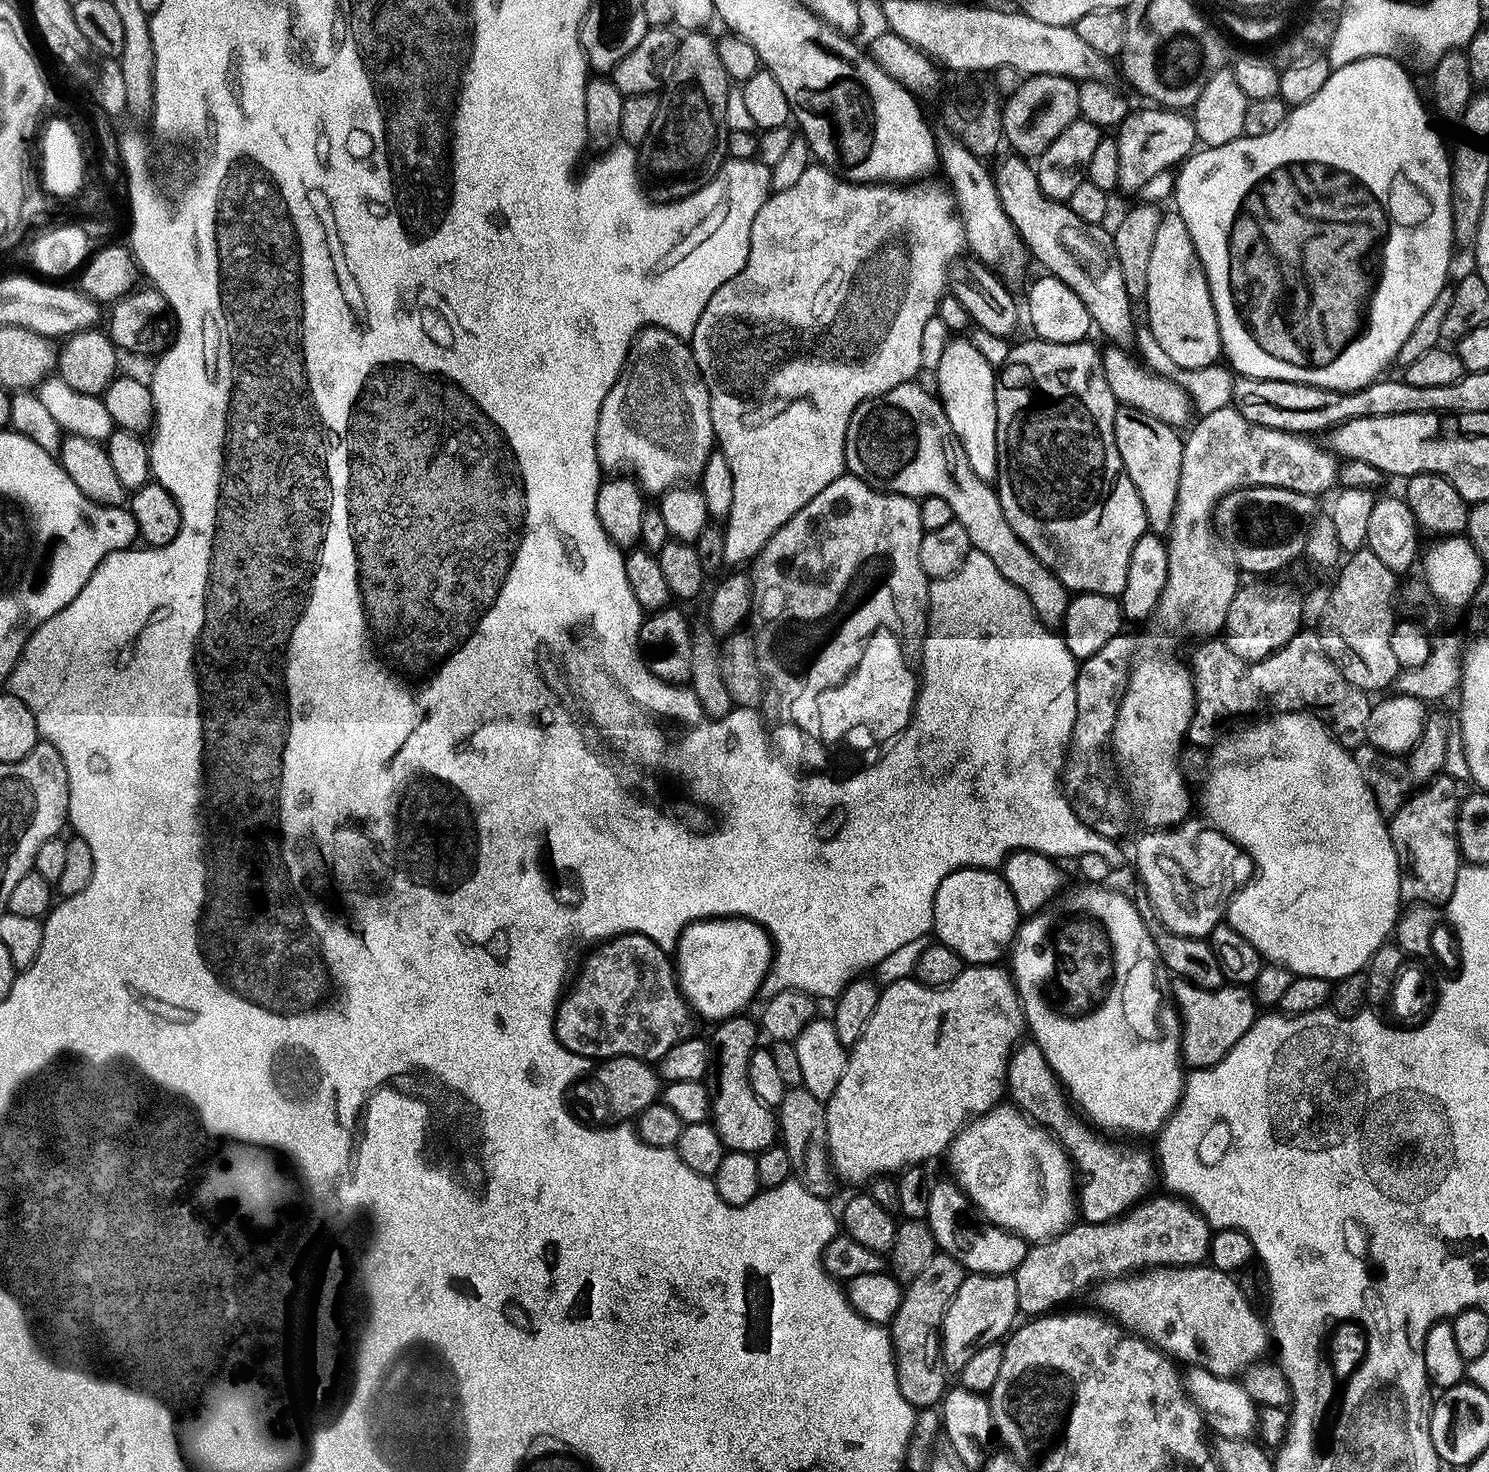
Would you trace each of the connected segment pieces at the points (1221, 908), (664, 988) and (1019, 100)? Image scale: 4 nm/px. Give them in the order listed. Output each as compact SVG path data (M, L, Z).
M1189 818L1176 828L1169 828L1167 830L1160 830L1155 833L1156 840L1152 836L1148 836L1140 844L1140 849L1136 852L1136 872L1139 883L1144 885L1146 894L1150 898L1150 902L1156 911L1156 917L1164 923L1165 928L1168 928L1174 934L1179 936L1195 936L1197 938L1211 937L1211 932L1215 930L1226 916L1226 905L1230 900L1230 887L1228 888L1228 879L1232 876L1232 863L1236 860L1236 852L1238 853L1237 845L1233 844L1232 840L1226 833L1220 831L1219 828L1213 826L1211 823L1205 822L1203 819Z
M627 932L624 936L613 936L611 940L605 940L595 945L589 952L592 953L589 954L588 961L585 962L584 969L581 970L580 977L576 980L576 985L574 985L574 980L571 987L565 991L559 1006L556 1008L556 1037L563 1048L592 1062L603 1062L615 1056L629 1056L630 1058L638 1058L639 1060L658 1062L664 1057L666 1050L673 1048L680 1040L693 1035L692 1020L694 1021L694 1013L688 1007L687 1000L685 1000L680 992L673 961L670 959L669 953L663 952L653 940L637 932Z
M1038 74L1021 79L1020 84L1003 101L1003 139L1011 151L1021 158L1038 158L1054 142L1066 126L1070 126L1080 116L1078 90L1080 84L1065 76Z

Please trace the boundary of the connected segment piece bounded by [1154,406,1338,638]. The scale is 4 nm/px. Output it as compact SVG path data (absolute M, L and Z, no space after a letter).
M1231 406L1203 413L1199 419L1191 425L1192 433L1183 437L1182 474L1178 478L1178 494L1172 524L1166 533L1168 545L1166 586L1160 595L1154 620L1164 624L1168 632L1185 632L1188 636L1212 638L1225 631L1226 614L1230 614L1230 602L1234 602L1238 587L1237 569L1230 563L1229 557L1222 551L1214 535L1212 523L1216 503L1220 501L1221 496L1228 492L1237 492L1240 488L1285 488L1307 496L1319 497L1320 492L1337 483L1338 460L1325 445L1324 449L1322 445L1315 444L1312 441L1315 439L1299 432L1283 432L1258 426L1242 418L1240 411Z

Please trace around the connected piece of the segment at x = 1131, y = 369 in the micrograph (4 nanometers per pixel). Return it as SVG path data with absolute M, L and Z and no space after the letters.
M1108 346L1108 349L1106 347L1103 349L1100 358L1102 366L1104 367L1104 377L1110 386L1110 390L1114 394L1117 405L1135 406L1142 414L1152 416L1156 420L1160 420L1166 426L1171 426L1177 430L1183 429L1183 424L1186 423L1185 425L1187 425L1194 416L1194 405L1188 393L1185 392L1175 380L1169 380L1166 376L1159 376L1157 372L1151 372L1150 369L1144 367L1143 363L1137 362L1135 359L1132 361L1124 352L1127 351L1124 351L1121 347Z

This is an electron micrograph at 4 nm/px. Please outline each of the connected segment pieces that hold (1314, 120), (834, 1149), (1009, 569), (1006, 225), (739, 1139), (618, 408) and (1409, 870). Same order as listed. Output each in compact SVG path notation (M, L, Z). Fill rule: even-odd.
M1371 56L1329 71L1326 82L1314 98L1295 105L1287 118L1270 134L1240 136L1234 142L1217 148L1201 147L1193 151L1175 173L1175 211L1186 222L1200 267L1208 280L1212 305L1218 320L1222 352L1232 352L1227 363L1241 376L1263 380L1302 382L1339 392L1353 392L1371 384L1389 363L1395 361L1402 342L1418 318L1430 310L1434 298L1449 283L1448 267L1452 264L1452 177L1450 156L1428 121L1429 109L1420 101L1408 72L1392 56ZM1356 344L1356 352L1348 352Z
M977 964L968 966L963 971L955 973L943 987L928 987L915 978L895 981L883 985L878 1006L874 1006L874 1014L870 1022L866 1022L866 1030L862 1038L848 1052L848 1064L844 1068L842 1078L834 1090L834 1094L824 1106L826 1114L826 1138L828 1139L828 1159L832 1162L833 1173L841 1181L849 1180L852 1184L867 1185L877 1177L887 1177L889 1174L899 1173L909 1166L920 1166L923 1160L932 1160L935 1156L943 1157L948 1151L952 1139L960 1133L961 1128L969 1120L989 1112L991 1108L1005 1099L1008 1082L1008 1057L1012 1055L1017 1044L1021 1043L1025 1035L1026 1025L1024 1011L1020 1005L1020 996L1016 992L1016 984L1011 975L1004 972L996 964Z
M916 382L900 384L894 390L884 393L879 399L863 400L856 407L850 418L850 426L846 430L845 469L851 475L865 480L877 489L898 496L943 498L950 506L955 523L960 524L966 530L973 549L986 554L986 558L990 558L990 562L998 566L1002 578L1006 578L1006 582L1014 582L1014 586L1018 586L1018 590L1026 594L1030 606L1036 611L1036 617L1041 622L1053 630L1059 629L1063 625L1068 610L1070 599L1068 588L1056 577L1055 572L1047 569L1031 553L1019 540L1018 534L1014 534L1010 523L1006 522L1002 514L1002 506L999 498L996 497L995 489L987 481L978 478L970 467L970 461L966 458L958 438L952 433L952 427L939 399L929 389L928 393L926 389L919 388L918 385L919 383Z
M942 124L937 125L933 129L933 136L935 138L937 159L938 159L940 170L943 170L943 172L948 176L949 181L947 180L947 183L948 183L949 189L953 195L953 200L955 201L957 205L957 211L960 213L961 220L964 223L965 245L967 246L967 249L968 250L971 249L973 251L972 254L975 257L977 257L977 259L980 260L981 263L985 263L989 266L995 266L996 263L1000 262L1000 270L1003 274L1003 275L1001 274L1001 277L1003 278L1003 281L1005 283L1011 284L1010 282L1020 281L1024 276L1024 272L1026 270L1027 264L1030 264L1030 254L1024 245L1024 241L1021 239L1019 235L1017 235L1016 227L1013 226L1013 224L1007 218L1005 211L1002 210L1000 199L997 196L996 183L995 183L995 179L993 178L993 175L989 171L988 173L986 172L986 168L984 166L986 164L981 159L975 157L972 153L970 153L970 150L966 150L962 142L958 140L957 136L953 134L953 132L949 131L949 129L946 128L944 125Z
M744 1014L729 1016L715 1025L720 1031L720 1125L715 1129L725 1149L759 1154L777 1143L778 1120L773 1109L750 1090L748 1067L750 1054L758 1047L758 1024L746 1017Z
M655 326L645 327L632 341L624 371L614 382L612 392L606 394L606 402L602 402L596 431L598 462L604 466L609 460L620 467L617 469L627 470L645 493L656 491L656 494L663 494L671 488L699 481L708 455L713 450L710 394L694 362L691 347L675 332L667 332Z
M1449 774L1436 776L1428 784L1409 795L1407 802L1391 813L1388 833L1400 867L1400 898L1409 905L1447 905L1454 894L1462 857L1456 823L1460 817L1462 791Z

